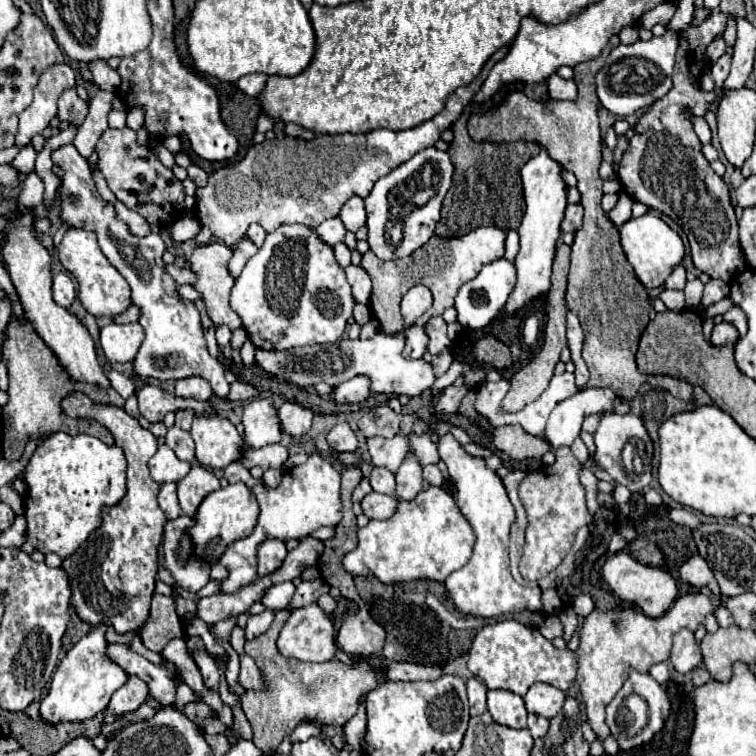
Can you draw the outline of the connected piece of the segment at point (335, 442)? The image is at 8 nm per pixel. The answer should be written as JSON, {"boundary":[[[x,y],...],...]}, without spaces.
{"boundary":[[[337,423],[331,429],[327,441],[337,451],[351,451],[351,453],[355,453],[355,449],[357,449],[357,437],[355,437],[355,431],[349,427],[349,423]]]}

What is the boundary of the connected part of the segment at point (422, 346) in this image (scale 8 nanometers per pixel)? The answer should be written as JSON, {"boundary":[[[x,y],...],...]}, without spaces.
{"boundary":[[[413,327],[407,331],[407,343],[405,343],[403,355],[407,359],[421,359],[423,353],[427,351],[427,343],[429,343],[429,337],[425,333],[425,327]]]}

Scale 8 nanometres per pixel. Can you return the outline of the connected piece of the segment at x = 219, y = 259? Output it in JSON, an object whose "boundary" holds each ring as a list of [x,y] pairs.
{"boundary":[[[209,243],[209,245],[201,245],[201,247],[195,247],[191,259],[189,259],[189,267],[191,271],[197,275],[197,281],[195,281],[195,289],[201,293],[203,297],[203,303],[207,307],[207,315],[209,319],[213,321],[213,325],[227,325],[231,331],[241,327],[241,319],[239,315],[229,307],[229,293],[231,293],[231,287],[235,283],[235,279],[229,275],[227,271],[227,263],[231,259],[231,249],[223,243]]]}

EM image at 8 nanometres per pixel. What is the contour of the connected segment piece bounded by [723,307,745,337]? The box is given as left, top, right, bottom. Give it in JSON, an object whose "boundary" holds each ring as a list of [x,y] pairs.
{"boundary":[[[731,307],[731,309],[723,315],[723,321],[727,321],[727,323],[735,325],[741,337],[745,335],[745,313],[743,313],[739,307]]]}

